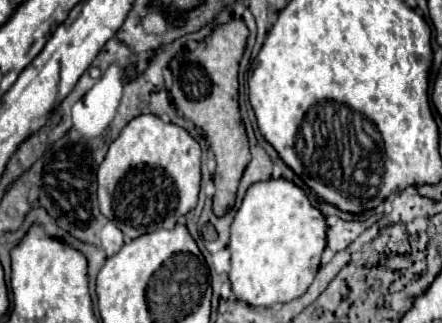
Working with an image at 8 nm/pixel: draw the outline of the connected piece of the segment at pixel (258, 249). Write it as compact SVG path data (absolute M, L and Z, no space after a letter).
M281 177L251 185L235 215L227 245L231 251L229 281L235 297L255 307L271 307L301 297L319 269L325 233L325 217L295 183Z

